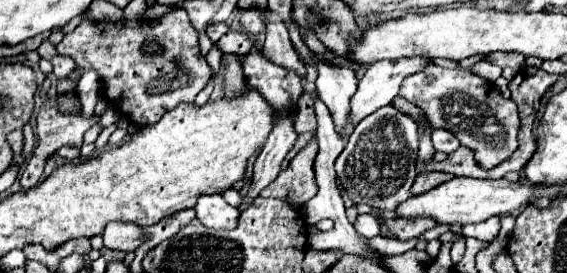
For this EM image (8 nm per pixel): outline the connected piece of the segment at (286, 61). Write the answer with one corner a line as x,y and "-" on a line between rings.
278,16
278,20
270,20
270,32
266,32
266,42
264,42
264,48
262,48
262,56
268,58
270,62
282,66
282,68
294,70
302,80
304,94
316,92
316,86
306,80
306,66
304,66
302,58
298,56
294,44
290,42
288,30
286,30
280,16

